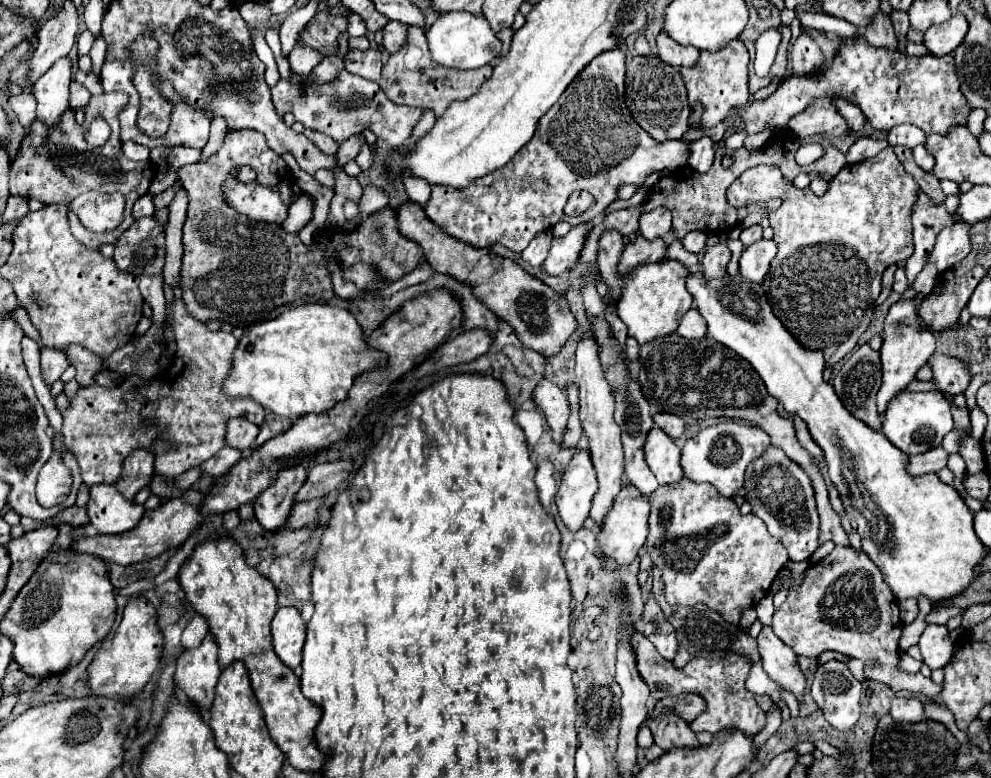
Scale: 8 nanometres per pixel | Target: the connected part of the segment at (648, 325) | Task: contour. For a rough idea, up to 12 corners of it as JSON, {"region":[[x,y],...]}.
{"region":[[676,259],[628,273],[618,317],[640,345],[692,307]]}

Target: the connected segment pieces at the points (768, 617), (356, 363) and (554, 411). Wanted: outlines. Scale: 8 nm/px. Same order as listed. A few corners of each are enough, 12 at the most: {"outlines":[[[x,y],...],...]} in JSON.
{"outlines":[[[772,593],[756,605],[756,613],[764,625],[774,617]],[[350,311],[252,327],[222,383],[274,415],[324,413],[384,363]],[[542,379],[534,401],[562,437],[570,417],[566,391]]]}

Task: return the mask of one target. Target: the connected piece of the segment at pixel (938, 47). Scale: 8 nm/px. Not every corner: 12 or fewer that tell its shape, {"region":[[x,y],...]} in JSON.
{"region":[[966,17],[934,25],[924,33],[932,55],[950,55],[962,43]]}

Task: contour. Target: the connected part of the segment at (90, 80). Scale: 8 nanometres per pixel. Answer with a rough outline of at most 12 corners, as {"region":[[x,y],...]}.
{"region":[[78,69],[74,79],[90,91],[102,95],[102,85],[94,73]]}

